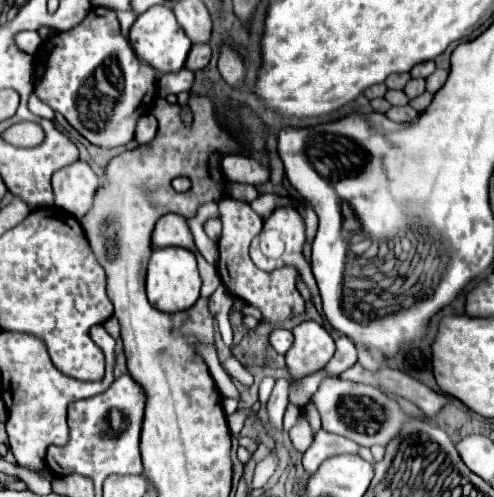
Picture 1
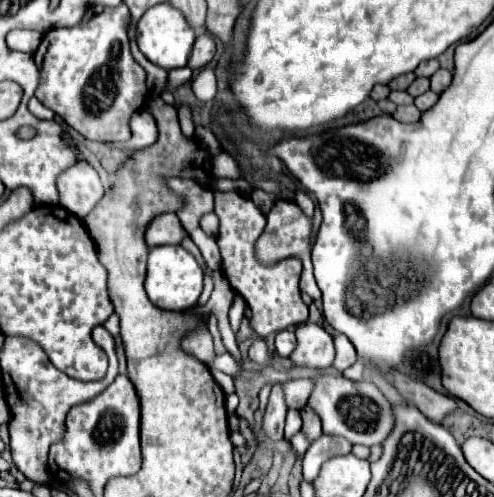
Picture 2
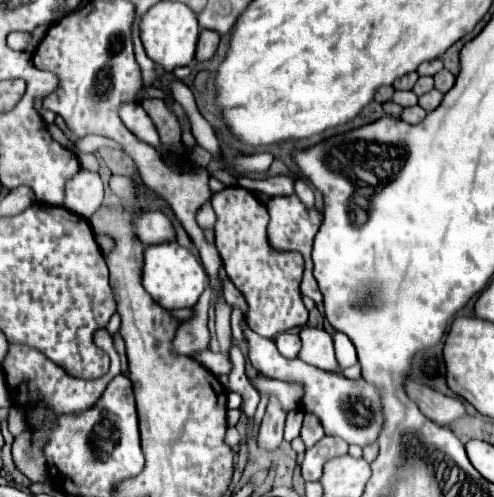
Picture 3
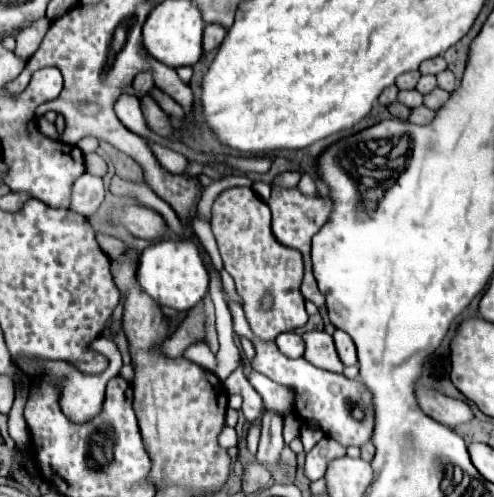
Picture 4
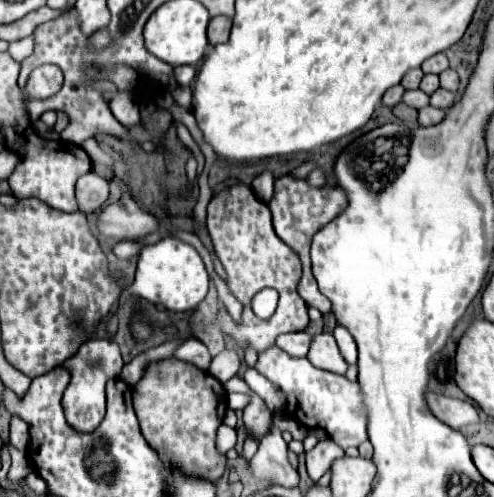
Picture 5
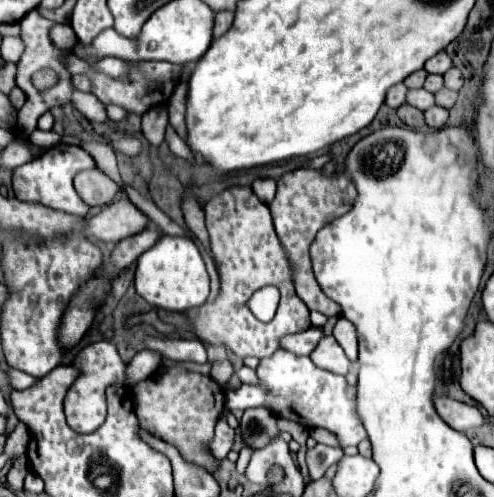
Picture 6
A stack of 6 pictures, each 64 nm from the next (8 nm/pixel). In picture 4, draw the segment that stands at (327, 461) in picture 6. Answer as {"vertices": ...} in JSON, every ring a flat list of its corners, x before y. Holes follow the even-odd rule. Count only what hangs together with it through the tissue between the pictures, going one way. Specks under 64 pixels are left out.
{"vertices":[[322,438,308,454,306,454,306,464,304,464,304,476,308,480,318,480,324,476,326,466,330,460,340,458,346,454,346,448,342,444,336,444,332,438]]}

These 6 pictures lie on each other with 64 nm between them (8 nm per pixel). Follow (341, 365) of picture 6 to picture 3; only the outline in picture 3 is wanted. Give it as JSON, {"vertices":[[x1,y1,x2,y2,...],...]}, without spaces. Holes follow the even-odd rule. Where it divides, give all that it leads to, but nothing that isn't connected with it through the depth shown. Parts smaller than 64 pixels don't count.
{"vertices":[[304,326,300,330,300,340,302,340,302,350,298,354,300,360,320,370,338,370,338,362,334,358,334,342,326,330]]}

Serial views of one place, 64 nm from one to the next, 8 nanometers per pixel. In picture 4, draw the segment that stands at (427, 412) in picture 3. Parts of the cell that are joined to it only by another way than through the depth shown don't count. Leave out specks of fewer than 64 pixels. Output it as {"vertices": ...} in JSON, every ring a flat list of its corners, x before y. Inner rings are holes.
{"vertices":[[416,386,416,400,422,408,422,412,436,422,454,428,456,424,468,422,474,418,470,406,464,400,456,400,450,396,444,396,442,392,426,386]]}

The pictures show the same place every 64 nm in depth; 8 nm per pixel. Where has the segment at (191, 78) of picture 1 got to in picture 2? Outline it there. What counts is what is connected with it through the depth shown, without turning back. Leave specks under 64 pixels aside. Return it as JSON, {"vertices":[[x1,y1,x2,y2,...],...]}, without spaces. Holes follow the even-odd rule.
{"vertices":[[188,66,173,69,168,73,166,87,163,92,169,92,177,89,180,85,190,81,191,78,192,70]]}

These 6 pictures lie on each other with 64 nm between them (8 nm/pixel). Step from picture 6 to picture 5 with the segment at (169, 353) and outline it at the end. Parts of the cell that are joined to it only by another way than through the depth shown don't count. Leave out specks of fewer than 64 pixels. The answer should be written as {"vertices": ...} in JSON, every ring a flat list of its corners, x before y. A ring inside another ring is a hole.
{"vertices":[[188,338,178,350,176,350,176,358,184,360,184,362,190,362,202,370,208,370,210,362,212,362,212,356,208,352,208,348,198,340,198,338]]}

